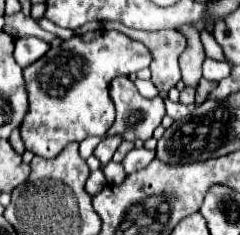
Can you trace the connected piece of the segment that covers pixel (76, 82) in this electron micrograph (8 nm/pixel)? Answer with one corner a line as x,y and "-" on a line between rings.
86,32
62,46
50,48
34,66
24,68
26,92
30,108
22,120
20,132
26,150
42,158
54,158
70,142
82,142
88,136
104,136
114,122
112,100
108,100
108,84
116,76
130,76
150,66
152,54
142,44
120,32

